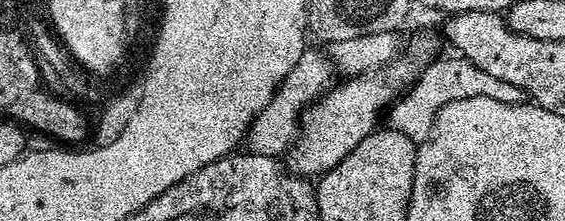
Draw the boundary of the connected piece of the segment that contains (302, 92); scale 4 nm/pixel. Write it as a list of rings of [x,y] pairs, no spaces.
[[[313,46],[306,47],[305,52],[299,54],[299,62],[291,66],[291,74],[283,78],[283,82],[274,92],[271,102],[267,102],[267,106],[263,106],[263,110],[259,110],[259,114],[251,122],[247,137],[248,151],[264,156],[284,157],[297,139],[305,109],[329,91],[334,83],[333,76],[335,77],[335,69],[329,63],[328,55],[324,51],[316,52]]]

